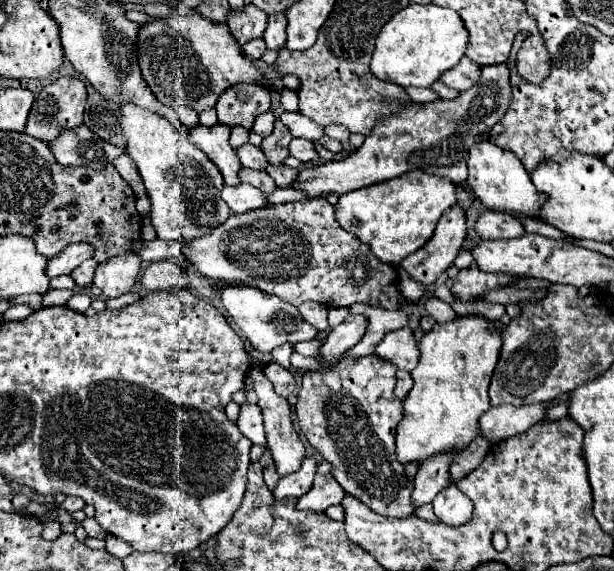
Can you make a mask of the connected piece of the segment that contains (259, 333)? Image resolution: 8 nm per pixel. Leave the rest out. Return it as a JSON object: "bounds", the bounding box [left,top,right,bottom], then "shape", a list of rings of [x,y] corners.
{"bounds":[220,286,318,352],"shape":[[[226,286],[220,290],[220,300],[228,314],[234,318],[236,326],[244,332],[244,336],[250,340],[252,348],[258,352],[272,352],[280,344],[296,344],[304,340],[314,340],[318,336],[318,330],[302,318],[300,310],[292,304],[282,302],[278,296],[270,296],[258,288],[252,286]]]}

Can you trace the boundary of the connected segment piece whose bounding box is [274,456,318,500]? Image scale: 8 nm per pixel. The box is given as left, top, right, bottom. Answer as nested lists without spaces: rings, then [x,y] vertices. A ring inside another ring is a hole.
[[[306,456],[298,468],[298,472],[292,472],[290,476],[284,476],[280,478],[276,490],[274,490],[274,498],[276,500],[282,500],[282,498],[300,498],[310,486],[312,486],[312,480],[314,480],[314,474],[316,474],[316,466],[318,462],[310,456]]]

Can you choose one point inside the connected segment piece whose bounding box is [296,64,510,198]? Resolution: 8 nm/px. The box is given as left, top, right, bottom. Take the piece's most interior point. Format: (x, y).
(435, 138)

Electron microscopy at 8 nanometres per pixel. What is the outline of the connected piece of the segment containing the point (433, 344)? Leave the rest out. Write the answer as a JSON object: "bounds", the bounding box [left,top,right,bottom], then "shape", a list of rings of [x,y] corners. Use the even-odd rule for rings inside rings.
{"bounds":[396,316,500,466],"shape":[[[464,316],[456,318],[446,324],[436,324],[422,340],[420,340],[420,362],[412,370],[414,386],[408,392],[406,400],[402,400],[404,416],[396,428],[396,458],[400,464],[408,466],[410,462],[422,464],[432,456],[438,454],[456,454],[480,434],[478,420],[490,408],[488,400],[488,386],[492,372],[498,362],[500,354],[500,330],[490,332],[488,322],[478,316]]]}

